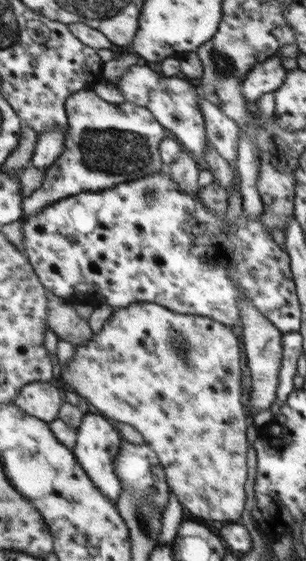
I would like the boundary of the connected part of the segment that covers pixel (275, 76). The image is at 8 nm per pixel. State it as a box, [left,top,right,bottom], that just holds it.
[241,56,288,104]

